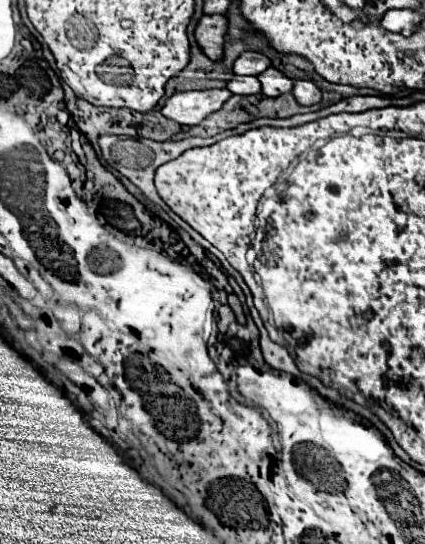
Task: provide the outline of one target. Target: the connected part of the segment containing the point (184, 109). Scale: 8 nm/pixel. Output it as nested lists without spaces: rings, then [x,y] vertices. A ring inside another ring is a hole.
[[[222,88],[222,90],[202,90],[202,92],[176,92],[174,96],[170,96],[164,102],[160,112],[168,120],[178,122],[182,126],[196,126],[208,114],[222,108],[222,104],[230,96],[232,94],[226,92],[226,88]]]

